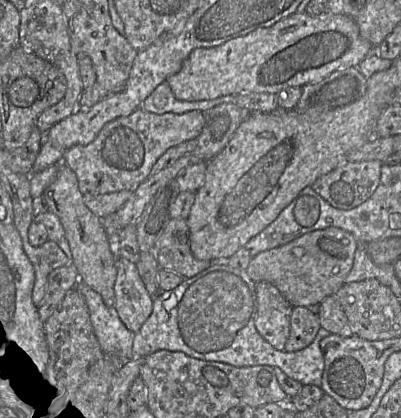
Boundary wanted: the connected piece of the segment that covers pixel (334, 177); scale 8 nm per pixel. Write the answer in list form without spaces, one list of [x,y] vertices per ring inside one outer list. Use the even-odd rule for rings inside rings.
[[[346,162],[319,177],[312,189],[331,206],[353,209],[368,200],[380,183],[383,162]]]

